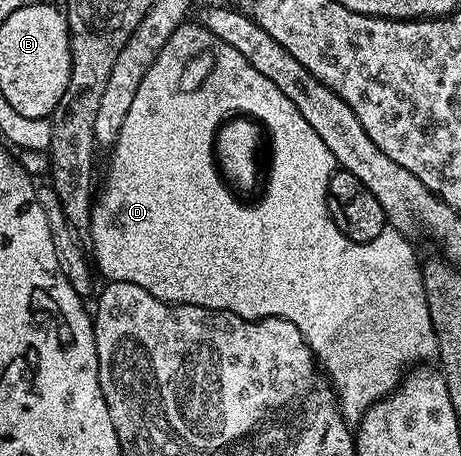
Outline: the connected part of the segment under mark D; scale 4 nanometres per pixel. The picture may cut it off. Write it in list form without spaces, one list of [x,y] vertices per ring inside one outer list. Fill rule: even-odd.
[[[216,37],[216,63],[208,63],[208,106],[202,103],[198,97],[166,97],[158,95],[152,101],[140,101],[146,93],[150,93],[150,83],[166,75],[168,69],[162,61],[152,62],[148,75],[142,77],[142,83],[138,85],[139,93],[130,104],[130,113],[126,113],[126,121],[118,133],[118,141],[110,148],[113,159],[108,163],[108,176],[104,179],[104,192],[99,192],[98,198],[92,204],[92,247],[90,243],[90,255],[94,260],[94,267],[105,280],[117,283],[126,281],[130,285],[142,285],[146,293],[154,293],[167,303],[185,303],[186,305],[198,305],[211,311],[228,311],[231,315],[237,315],[243,319],[285,319],[294,325],[302,333],[302,337],[310,345],[312,354],[316,356],[319,366],[328,376],[337,396],[344,420],[349,425],[359,424],[360,418],[373,407],[379,399],[385,399],[391,395],[395,387],[400,386],[400,380],[413,365],[423,364],[437,358],[436,334],[434,325],[430,321],[430,309],[426,305],[426,289],[422,285],[422,263],[416,260],[416,251],[412,248],[409,236],[403,231],[386,229],[378,237],[374,237],[372,243],[355,243],[347,239],[334,225],[328,208],[328,182],[332,172],[337,170],[336,159],[326,149],[322,137],[314,133],[314,129],[298,113],[298,105],[274,85],[267,77],[262,77],[234,45],[226,45],[222,37]],[[239,107],[261,107],[264,110],[262,127],[265,132],[272,131],[272,176],[268,179],[268,188],[264,191],[264,199],[260,199],[251,207],[248,203],[239,203],[235,199],[232,187],[222,181],[221,172],[214,158],[214,133],[218,132],[222,123],[229,118],[231,113],[236,113]]]

